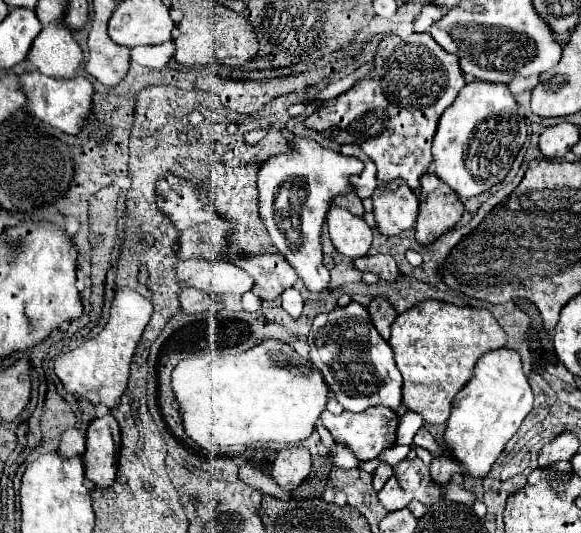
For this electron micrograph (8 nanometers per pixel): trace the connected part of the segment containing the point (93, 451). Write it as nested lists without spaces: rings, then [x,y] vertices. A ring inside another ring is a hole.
[[[95,418],[87,428],[87,448],[83,454],[85,476],[97,488],[109,488],[115,482],[115,442],[105,420]]]

